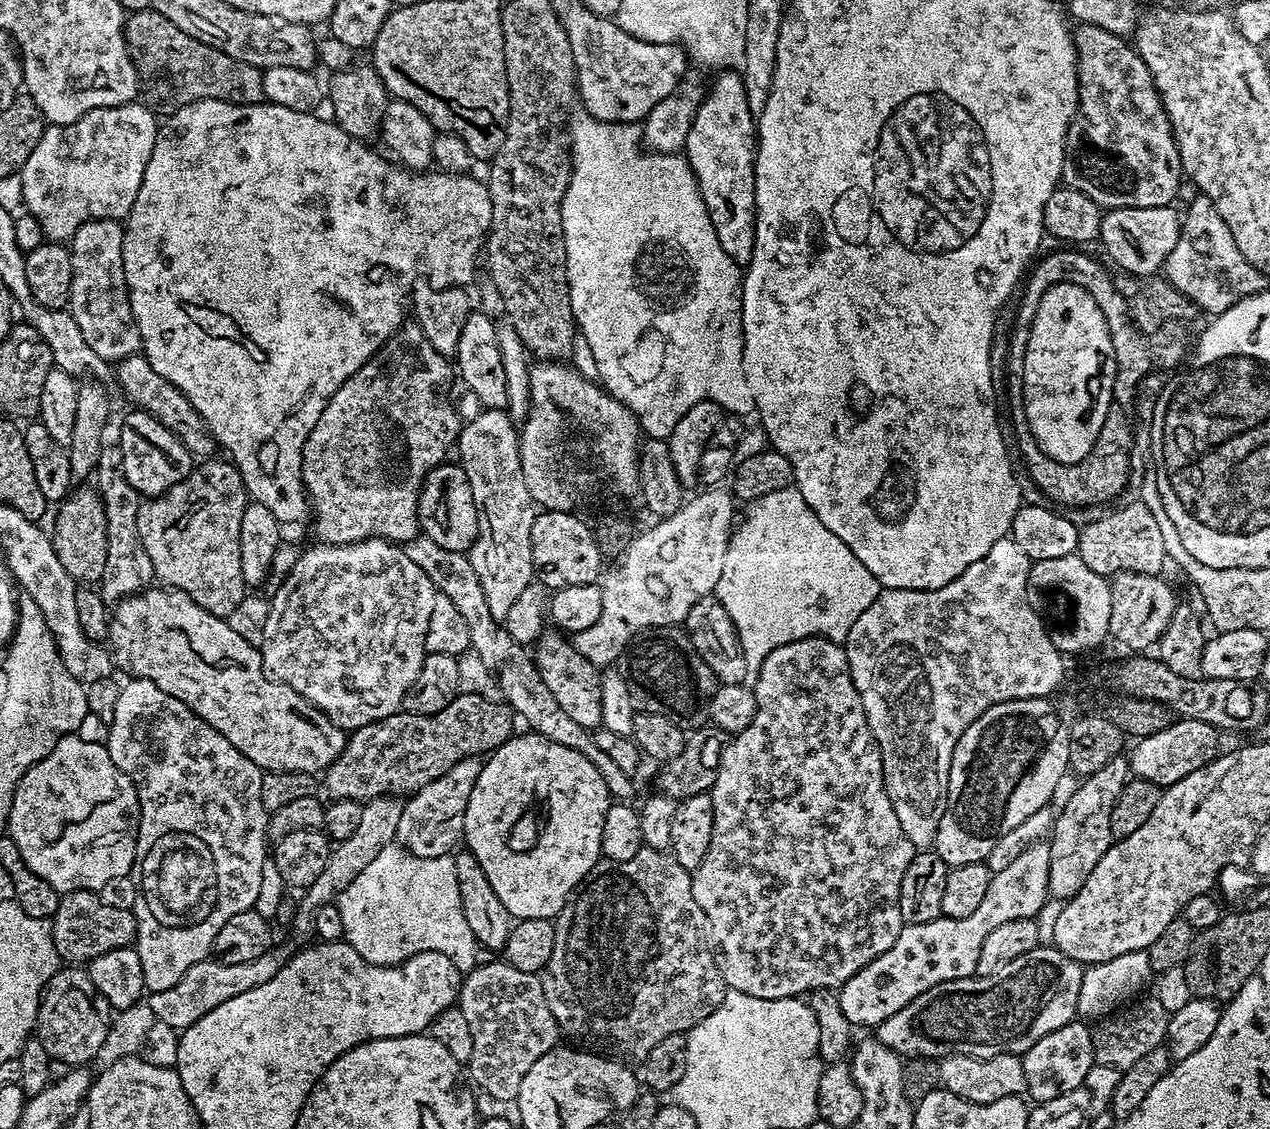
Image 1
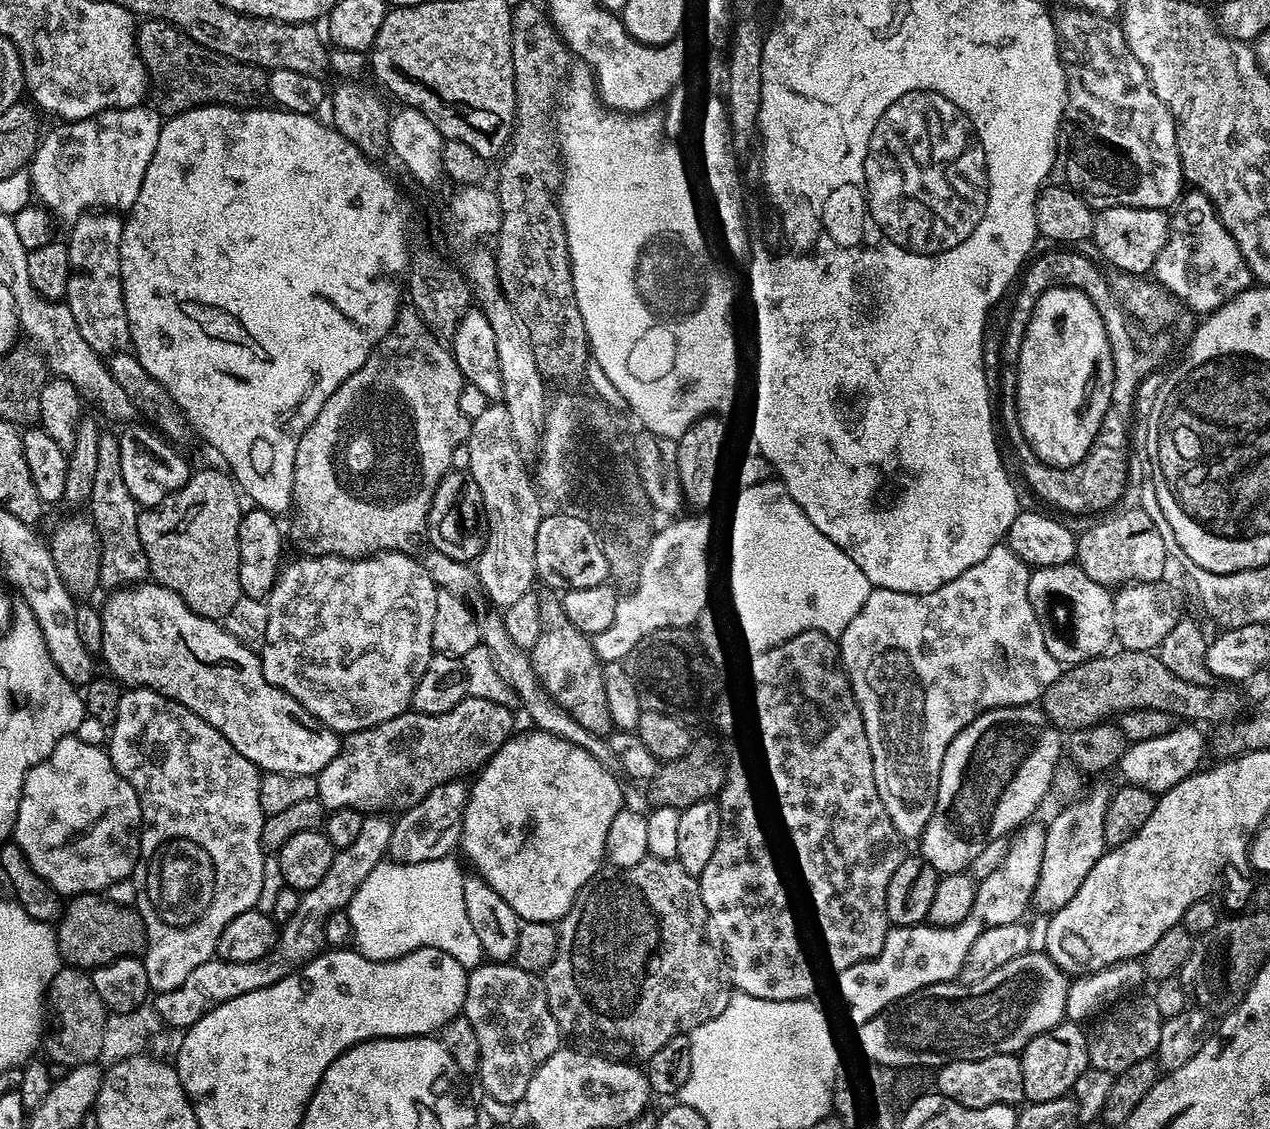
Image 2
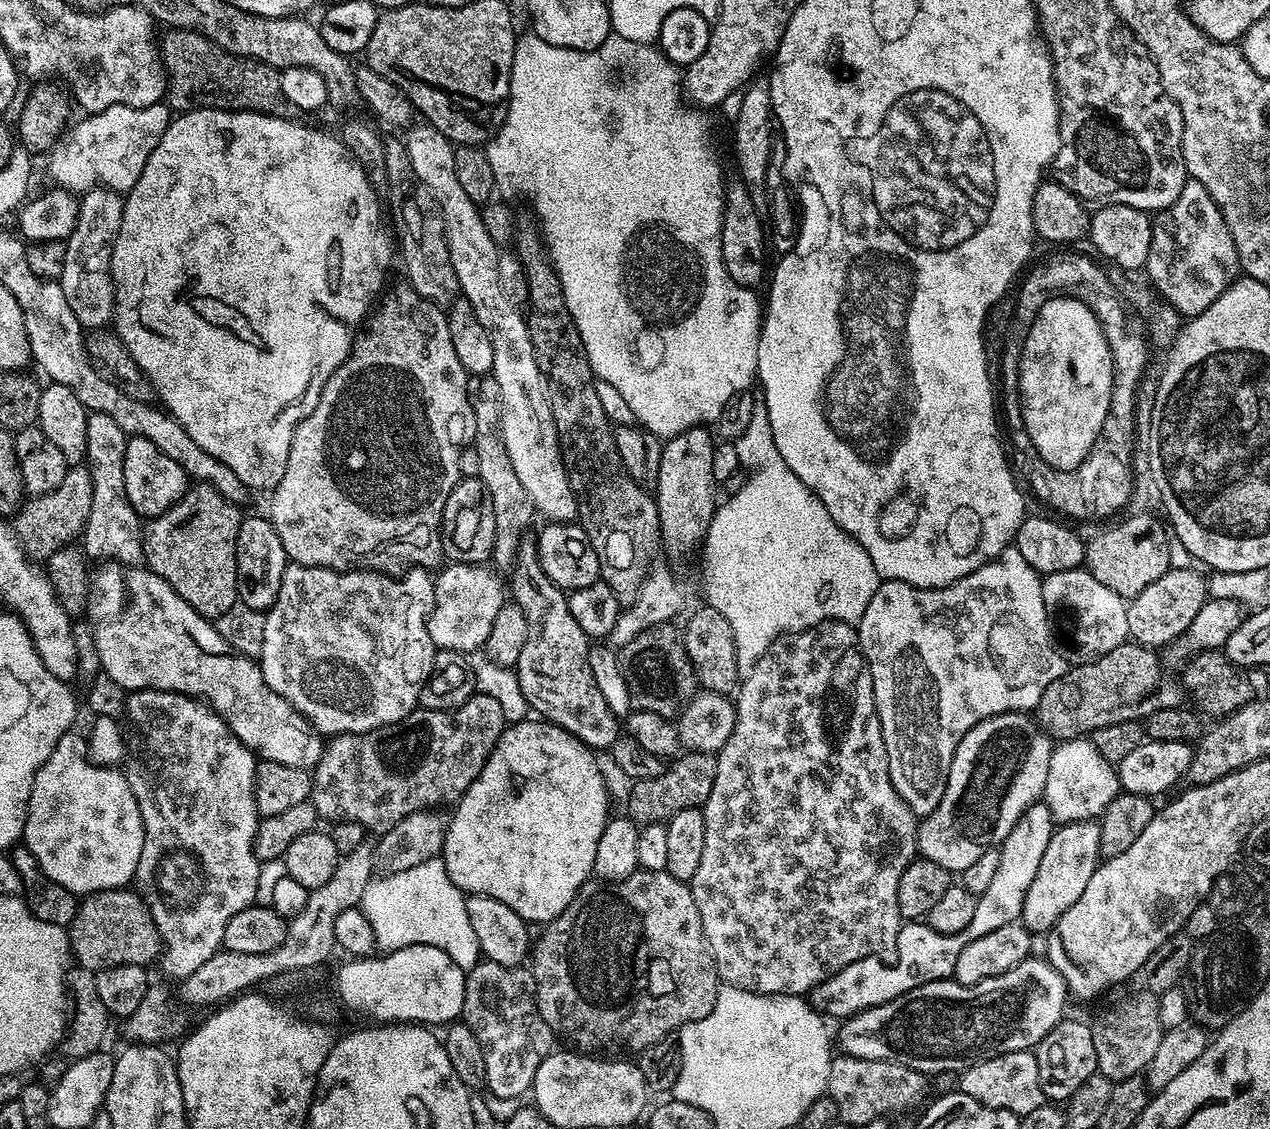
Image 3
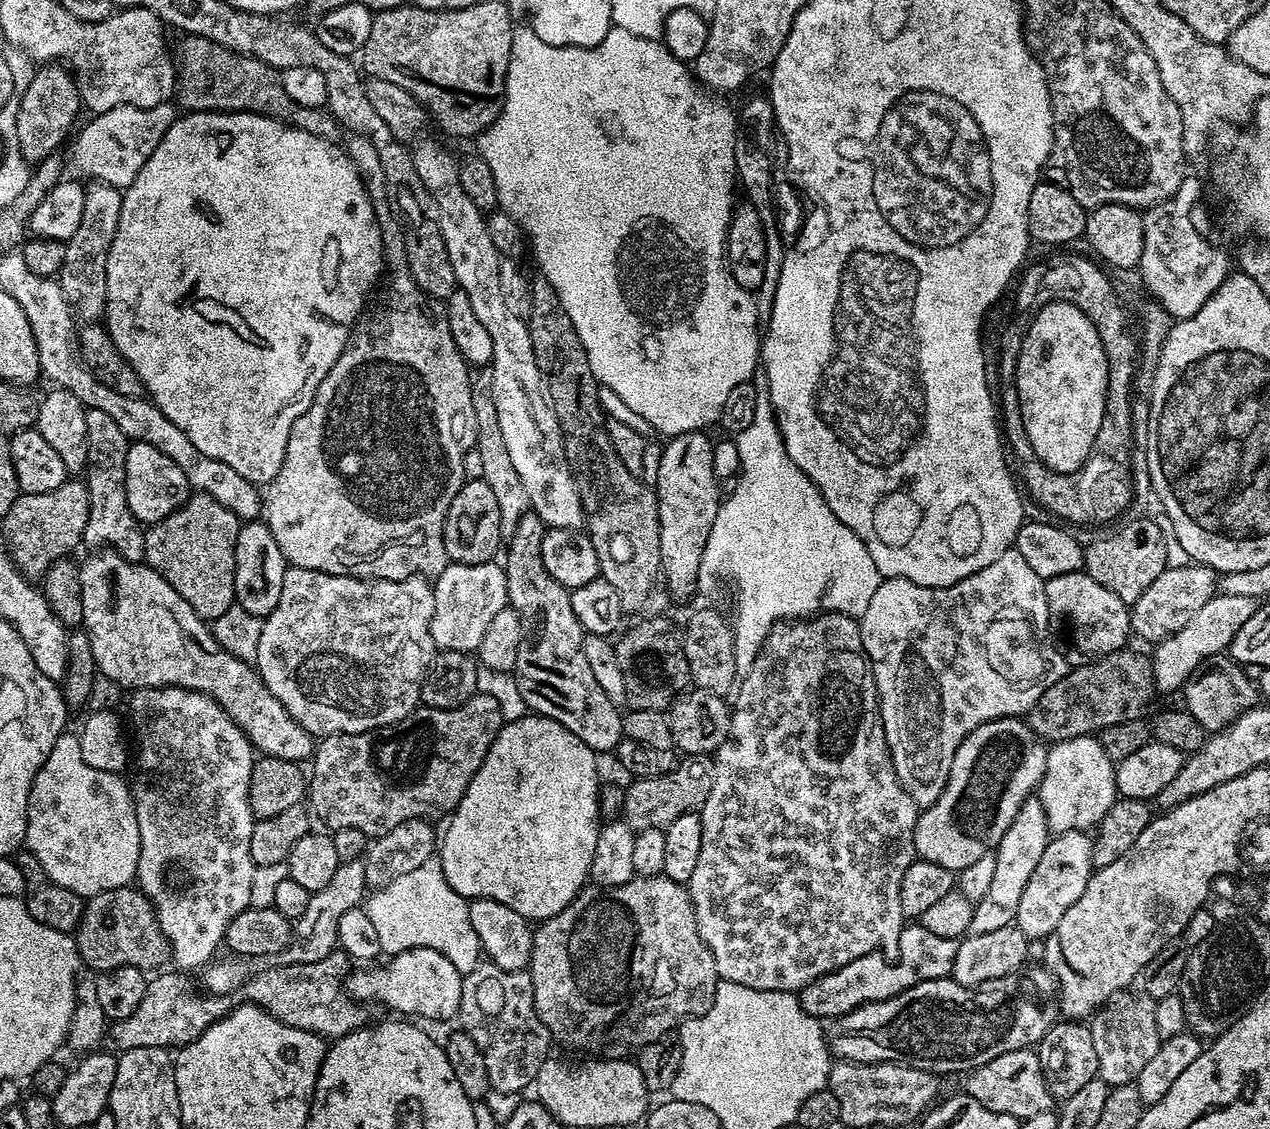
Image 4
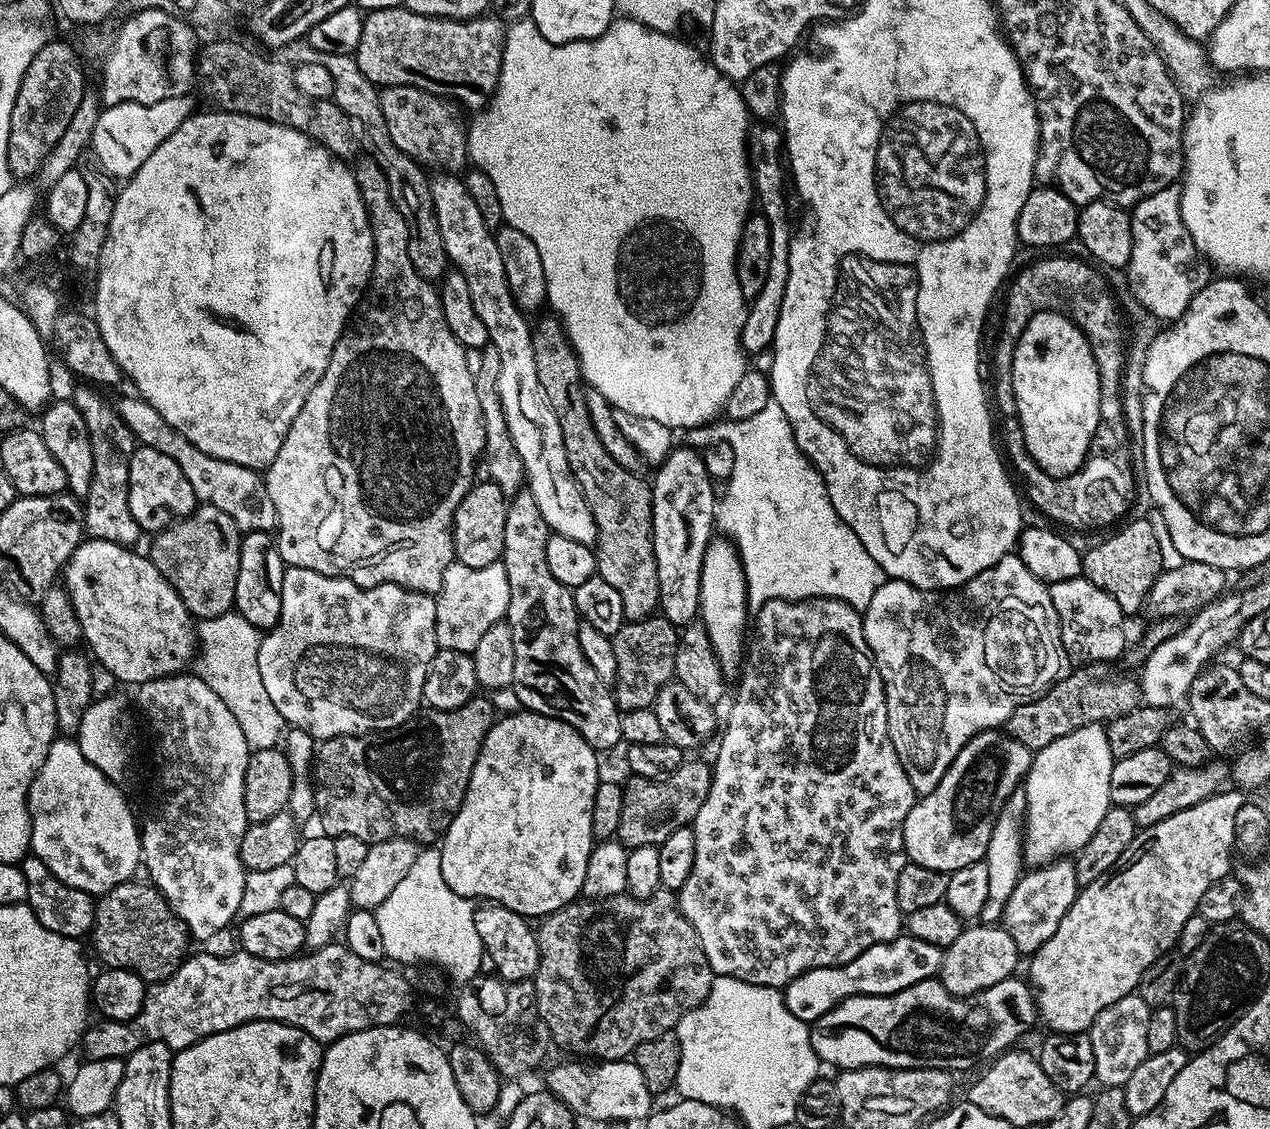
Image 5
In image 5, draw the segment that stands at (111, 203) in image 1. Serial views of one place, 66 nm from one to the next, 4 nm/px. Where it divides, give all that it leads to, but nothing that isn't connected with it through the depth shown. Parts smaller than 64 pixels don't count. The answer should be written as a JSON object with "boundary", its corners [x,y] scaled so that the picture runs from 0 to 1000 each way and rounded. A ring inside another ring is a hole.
{"boundary":[[[146,83],[138,85],[137,87],[128,87],[128,90],[120,92],[109,92],[109,90],[96,90],[95,92],[86,92],[80,98],[77,105],[77,112],[74,112],[74,119],[71,128],[71,135],[75,144],[78,145],[80,150],[86,157],[95,156],[100,158],[104,156],[150,105],[156,96],[156,93],[151,89],[150,84]]]}

